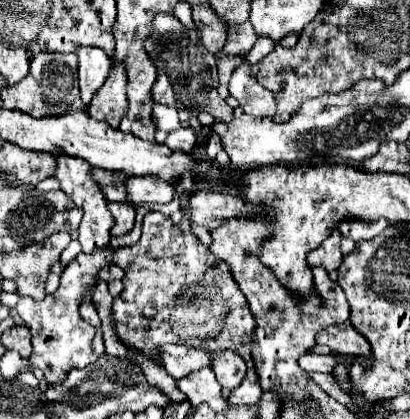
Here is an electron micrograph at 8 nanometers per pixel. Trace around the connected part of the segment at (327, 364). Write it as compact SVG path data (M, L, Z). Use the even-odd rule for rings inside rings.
M305 354L299 358L299 366L305 372L331 372L335 364L335 356L327 354L327 356L313 356L313 354Z

